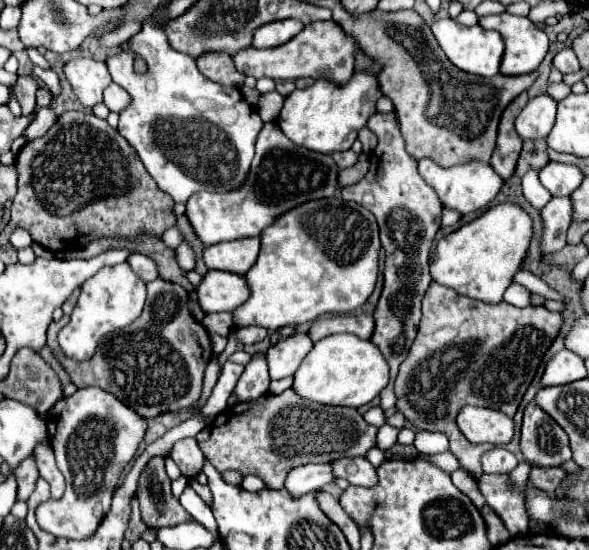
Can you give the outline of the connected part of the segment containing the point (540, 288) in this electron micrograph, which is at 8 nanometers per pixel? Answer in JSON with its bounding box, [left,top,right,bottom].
[512,270,564,302]

